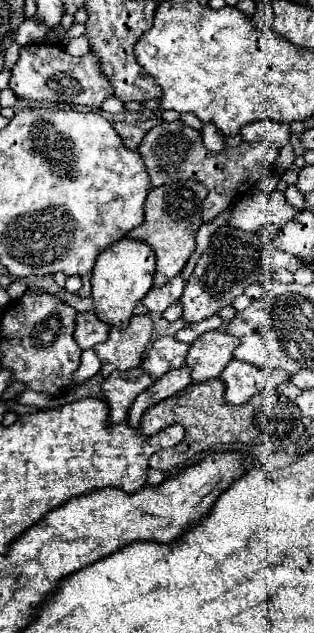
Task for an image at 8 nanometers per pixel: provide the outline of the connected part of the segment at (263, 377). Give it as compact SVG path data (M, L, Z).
M232 359L220 377L226 383L226 401L232 405L242 405L252 395L264 389L276 389L278 385L290 381L290 375L286 371L266 371L238 359Z

